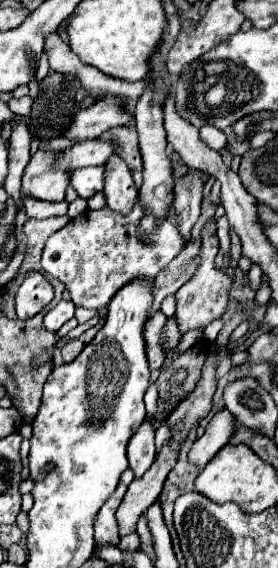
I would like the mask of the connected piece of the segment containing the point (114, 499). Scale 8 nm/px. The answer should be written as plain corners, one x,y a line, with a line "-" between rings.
119,484
117,490
111,494
111,498
99,510
99,516
95,520
95,542
97,544
117,544
119,542
115,510
117,510
117,506
123,500
125,490
127,490
127,486
125,484

